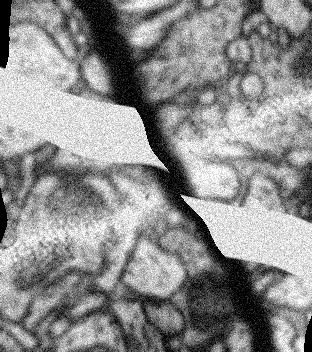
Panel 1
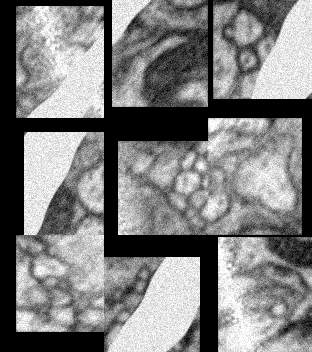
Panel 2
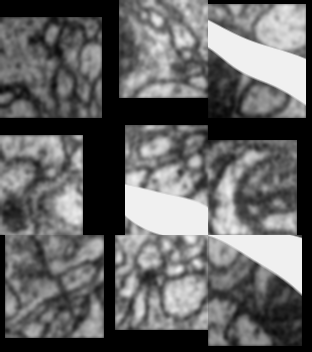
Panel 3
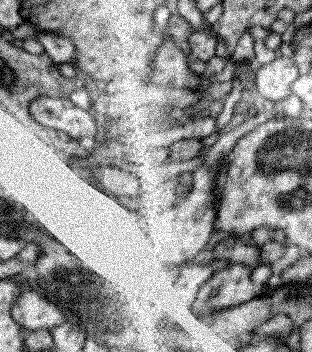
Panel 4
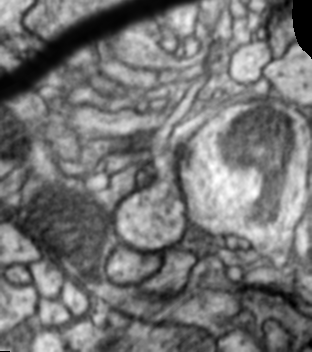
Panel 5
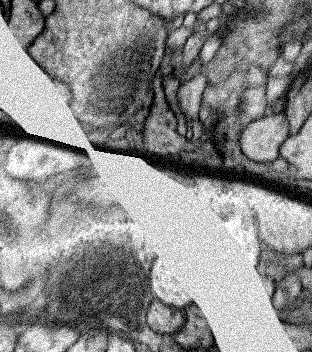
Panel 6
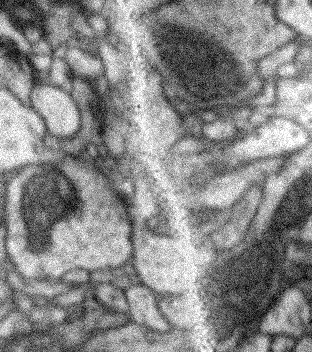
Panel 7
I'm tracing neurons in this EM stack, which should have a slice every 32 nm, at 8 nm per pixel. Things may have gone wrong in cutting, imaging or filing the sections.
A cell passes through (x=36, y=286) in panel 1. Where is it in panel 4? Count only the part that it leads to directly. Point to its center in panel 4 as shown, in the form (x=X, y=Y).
(x=289, y=171)

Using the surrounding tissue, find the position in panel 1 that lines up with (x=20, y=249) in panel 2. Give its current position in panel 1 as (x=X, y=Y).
(x=256, y=30)

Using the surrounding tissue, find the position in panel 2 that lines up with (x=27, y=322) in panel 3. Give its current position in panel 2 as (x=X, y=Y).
(x=28, y=96)

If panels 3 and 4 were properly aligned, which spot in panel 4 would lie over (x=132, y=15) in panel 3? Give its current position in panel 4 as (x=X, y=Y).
(x=4, y=45)

